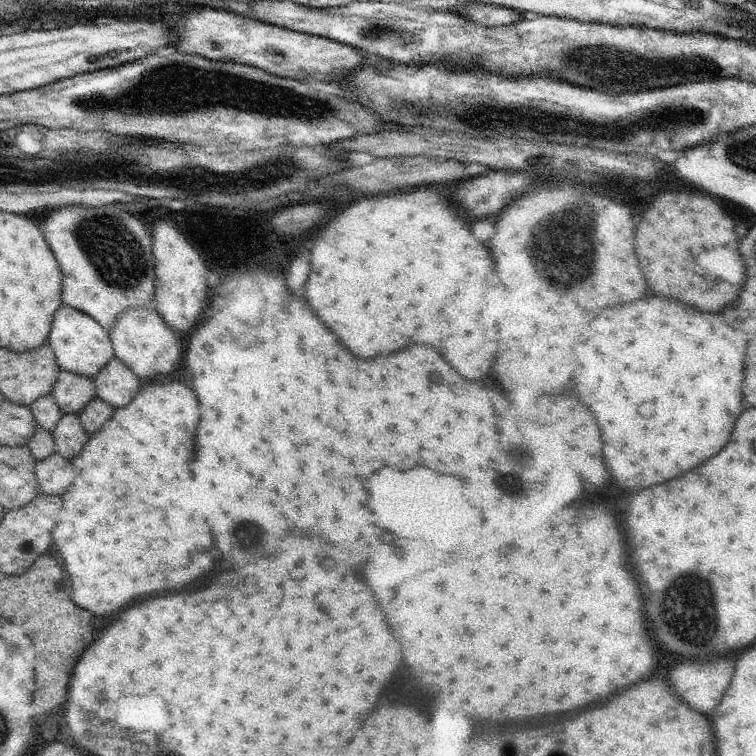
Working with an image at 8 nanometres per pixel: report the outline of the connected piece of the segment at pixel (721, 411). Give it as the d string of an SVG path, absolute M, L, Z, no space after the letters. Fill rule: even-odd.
M652 296L652 298L642 298L638 302L624 304L618 308L600 310L600 314L590 322L590 326L584 328L584 332L580 334L580 340L582 342L574 346L574 360L578 364L578 370L574 372L574 376L570 376L570 382L566 382L566 388L562 388L562 390L578 390L576 392L578 398L594 414L596 422L602 430L604 458L608 462L608 470L612 472L612 476L616 478L620 488L630 488L630 490L640 488L642 490L642 488L664 484L672 478L686 474L688 470L696 468L698 464L706 462L710 456L714 456L726 444L736 420L742 414L742 392L740 392L742 378L744 378L742 360L746 354L748 336L744 332L734 332L730 326L726 326L726 322L720 314L700 314L698 310L688 308L686 304L678 304L678 302L670 302L670 300Z

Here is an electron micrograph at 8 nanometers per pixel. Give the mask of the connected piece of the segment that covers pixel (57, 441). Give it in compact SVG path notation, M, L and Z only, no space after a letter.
M64 415L53 431L54 449L57 454L72 462L88 442L90 435L84 430L78 415Z

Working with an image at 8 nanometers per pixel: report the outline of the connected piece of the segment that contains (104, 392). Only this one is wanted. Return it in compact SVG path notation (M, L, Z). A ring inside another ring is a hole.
M112 358L94 376L97 397L112 404L115 409L126 406L141 389L142 381L120 360Z

